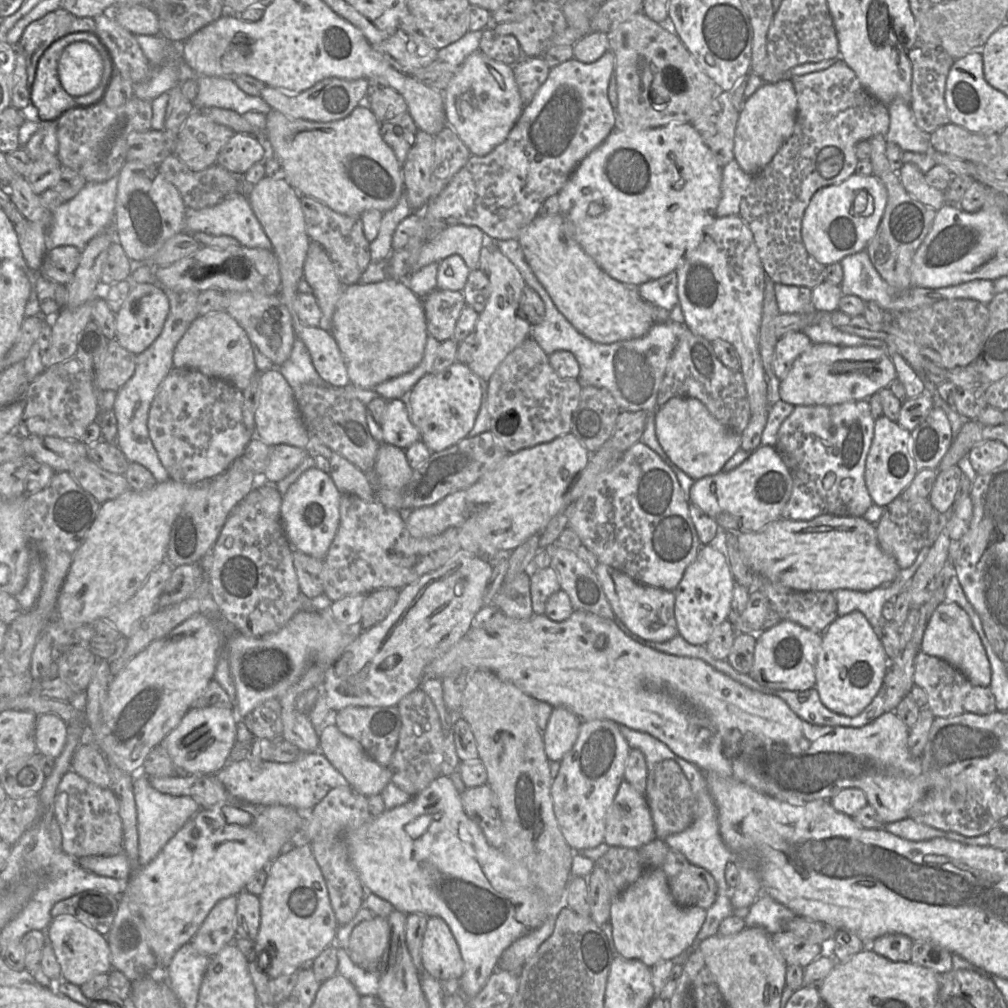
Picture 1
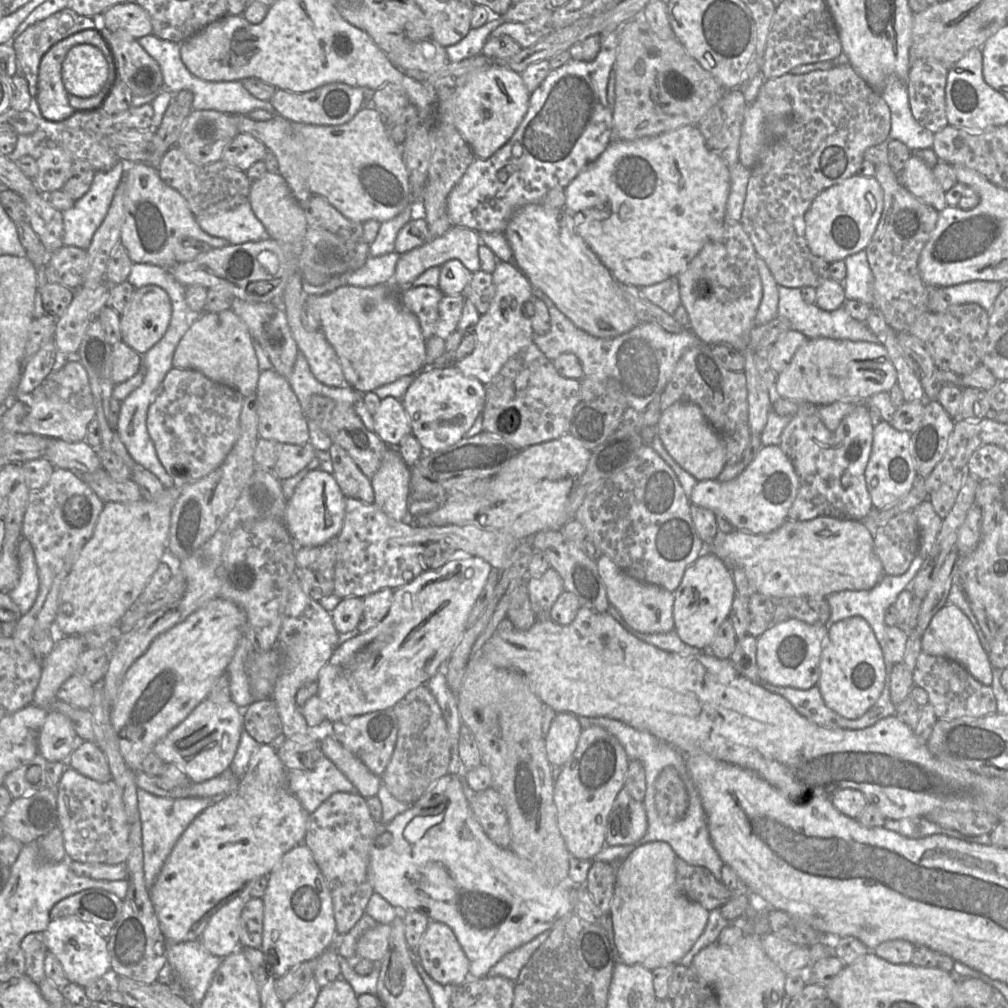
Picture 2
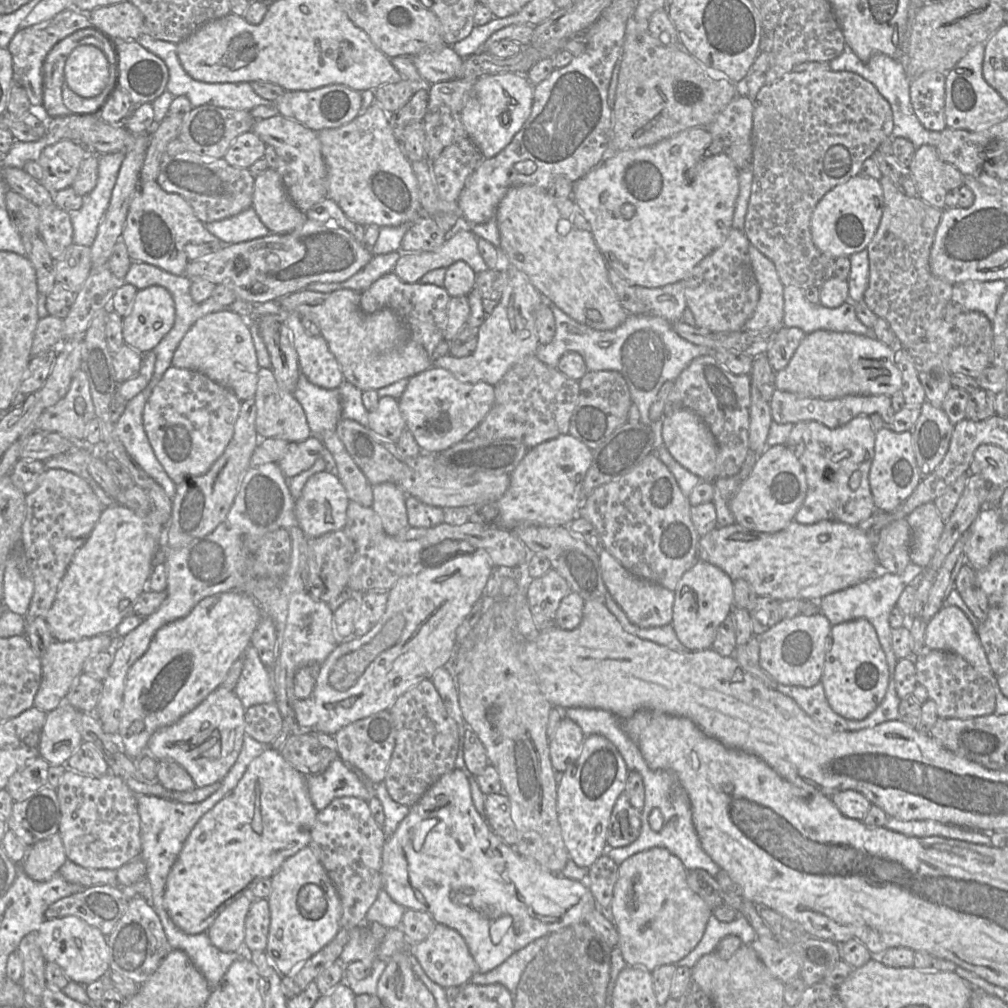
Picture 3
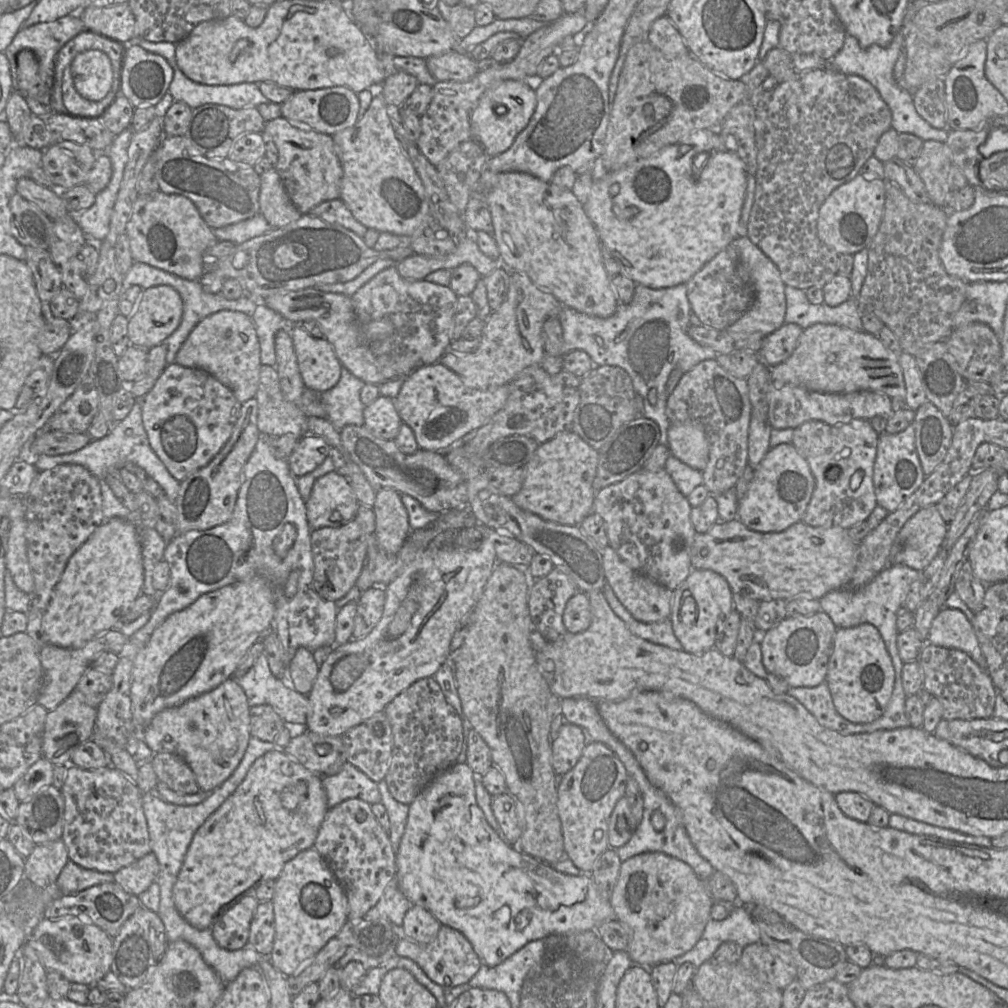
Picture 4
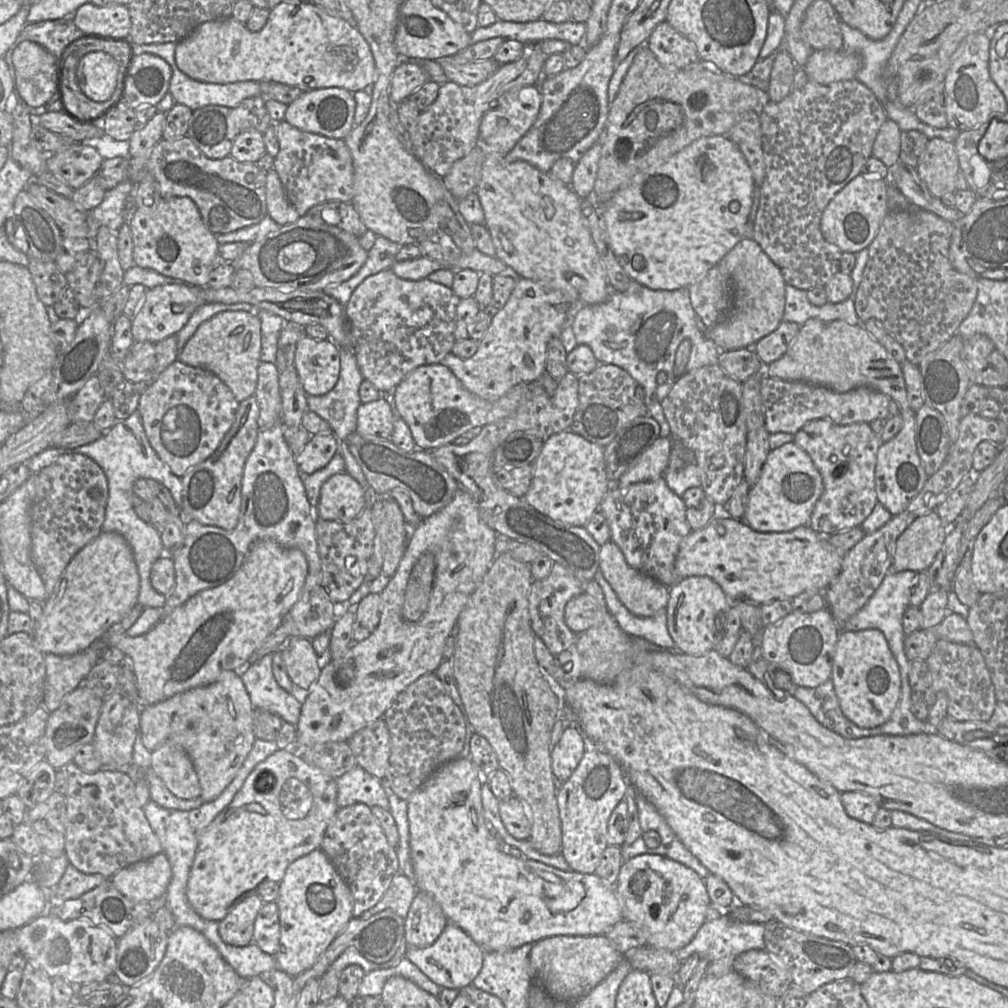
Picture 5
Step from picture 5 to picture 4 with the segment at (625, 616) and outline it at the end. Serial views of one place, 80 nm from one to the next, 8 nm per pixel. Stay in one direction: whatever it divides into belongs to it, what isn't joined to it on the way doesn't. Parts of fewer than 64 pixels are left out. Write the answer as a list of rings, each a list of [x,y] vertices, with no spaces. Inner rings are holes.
[[[608,583],[605,584],[602,591],[613,612],[625,623],[632,634],[674,650],[683,650],[673,632],[670,618],[652,623],[638,621],[621,604]]]

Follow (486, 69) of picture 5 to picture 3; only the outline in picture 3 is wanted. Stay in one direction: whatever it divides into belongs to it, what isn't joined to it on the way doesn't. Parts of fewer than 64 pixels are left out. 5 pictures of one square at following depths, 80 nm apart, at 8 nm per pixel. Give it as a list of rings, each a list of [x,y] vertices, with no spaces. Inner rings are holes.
[[[448,45],[423,50],[412,60],[419,75],[429,85],[460,77],[464,61]]]

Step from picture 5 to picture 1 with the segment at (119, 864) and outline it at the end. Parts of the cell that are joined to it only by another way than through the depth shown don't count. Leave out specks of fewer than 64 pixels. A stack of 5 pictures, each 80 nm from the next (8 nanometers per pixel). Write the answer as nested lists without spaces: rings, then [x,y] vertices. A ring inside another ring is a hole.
[[[69,770],[58,786],[54,815],[62,833],[62,850],[80,859],[87,856],[114,856],[123,852],[123,828],[119,804],[111,788],[102,788]]]

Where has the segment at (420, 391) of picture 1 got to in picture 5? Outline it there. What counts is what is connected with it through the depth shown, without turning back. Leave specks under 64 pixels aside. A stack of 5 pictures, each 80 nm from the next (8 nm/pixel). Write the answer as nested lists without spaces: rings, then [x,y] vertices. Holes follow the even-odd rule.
[[[436,363],[419,366],[405,376],[395,387],[390,396],[393,408],[409,426],[416,449],[431,451],[441,446],[452,444],[459,436],[509,417],[516,411],[526,395],[528,383],[519,383],[497,400],[486,400],[468,391],[453,372],[444,364]]]

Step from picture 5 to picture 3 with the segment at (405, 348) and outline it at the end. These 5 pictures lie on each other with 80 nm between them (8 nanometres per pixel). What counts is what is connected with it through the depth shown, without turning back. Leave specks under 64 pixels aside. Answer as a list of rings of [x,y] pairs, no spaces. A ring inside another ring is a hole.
[[[390,272],[360,292],[360,308],[371,314],[382,309],[393,310],[409,328],[412,339],[433,356],[437,345],[444,340],[448,323],[448,304],[451,296],[444,287],[434,284],[406,283],[396,273]]]

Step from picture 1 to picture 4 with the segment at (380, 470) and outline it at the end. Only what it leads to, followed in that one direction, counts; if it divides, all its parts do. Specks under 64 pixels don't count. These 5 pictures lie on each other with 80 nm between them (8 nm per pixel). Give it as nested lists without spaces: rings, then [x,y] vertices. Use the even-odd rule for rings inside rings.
[[[391,488],[376,491],[372,506],[375,514],[374,535],[387,554],[396,554],[411,532],[408,514],[400,493]]]

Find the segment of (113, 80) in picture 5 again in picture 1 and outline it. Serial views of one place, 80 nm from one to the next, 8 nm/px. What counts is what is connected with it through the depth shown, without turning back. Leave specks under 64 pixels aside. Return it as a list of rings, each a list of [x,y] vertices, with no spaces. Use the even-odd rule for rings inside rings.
[[[74,42],[62,52],[58,62],[58,77],[63,89],[72,97],[97,96],[104,87],[110,74],[108,59],[102,60],[102,54],[87,42]]]

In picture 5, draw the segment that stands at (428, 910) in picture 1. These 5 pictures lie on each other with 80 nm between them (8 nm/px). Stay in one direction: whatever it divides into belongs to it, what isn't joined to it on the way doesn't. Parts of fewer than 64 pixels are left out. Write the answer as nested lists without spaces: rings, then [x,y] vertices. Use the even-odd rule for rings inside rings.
[[[458,758],[438,767],[428,779],[407,800],[407,815],[409,823],[409,845],[411,860],[415,874],[415,884],[418,890],[428,893],[441,907],[448,919],[448,924],[454,924],[465,931],[485,953],[518,948],[524,944],[534,944],[552,936],[598,936],[605,934],[612,926],[620,922],[622,912],[614,888],[607,885],[597,875],[582,874],[574,871],[562,871],[528,858],[508,855],[501,851],[500,841],[483,816],[481,788],[486,778],[469,758]]]

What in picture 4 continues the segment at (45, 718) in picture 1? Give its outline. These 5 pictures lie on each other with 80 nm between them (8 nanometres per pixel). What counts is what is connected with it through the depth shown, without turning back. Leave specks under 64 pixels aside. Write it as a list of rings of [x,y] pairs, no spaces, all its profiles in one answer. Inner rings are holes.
[[[75,690],[54,710],[48,711],[43,732],[42,756],[54,766],[70,764],[74,751],[90,740],[95,728],[97,710],[87,705]]]

